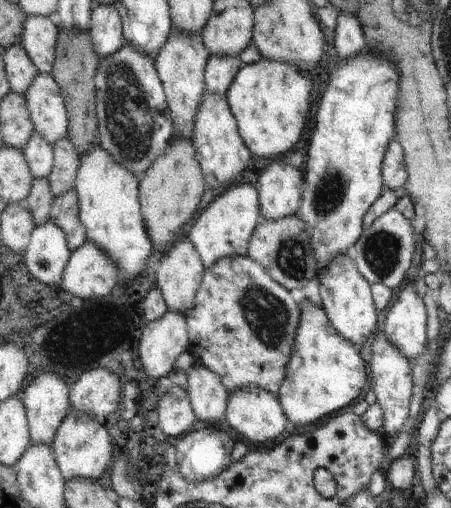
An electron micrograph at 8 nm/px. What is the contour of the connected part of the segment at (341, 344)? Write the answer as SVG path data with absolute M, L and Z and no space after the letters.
M306 298L299 305L302 310L302 318L295 339L294 354L287 365L286 379L280 388L278 397L292 424L309 426L309 424L315 424L317 420L323 420L325 416L331 416L331 414L347 408L349 404L353 404L353 400L357 400L363 394L369 378L367 378L365 362L363 362L361 354L355 350L357 346L340 335L323 306L313 304Z

